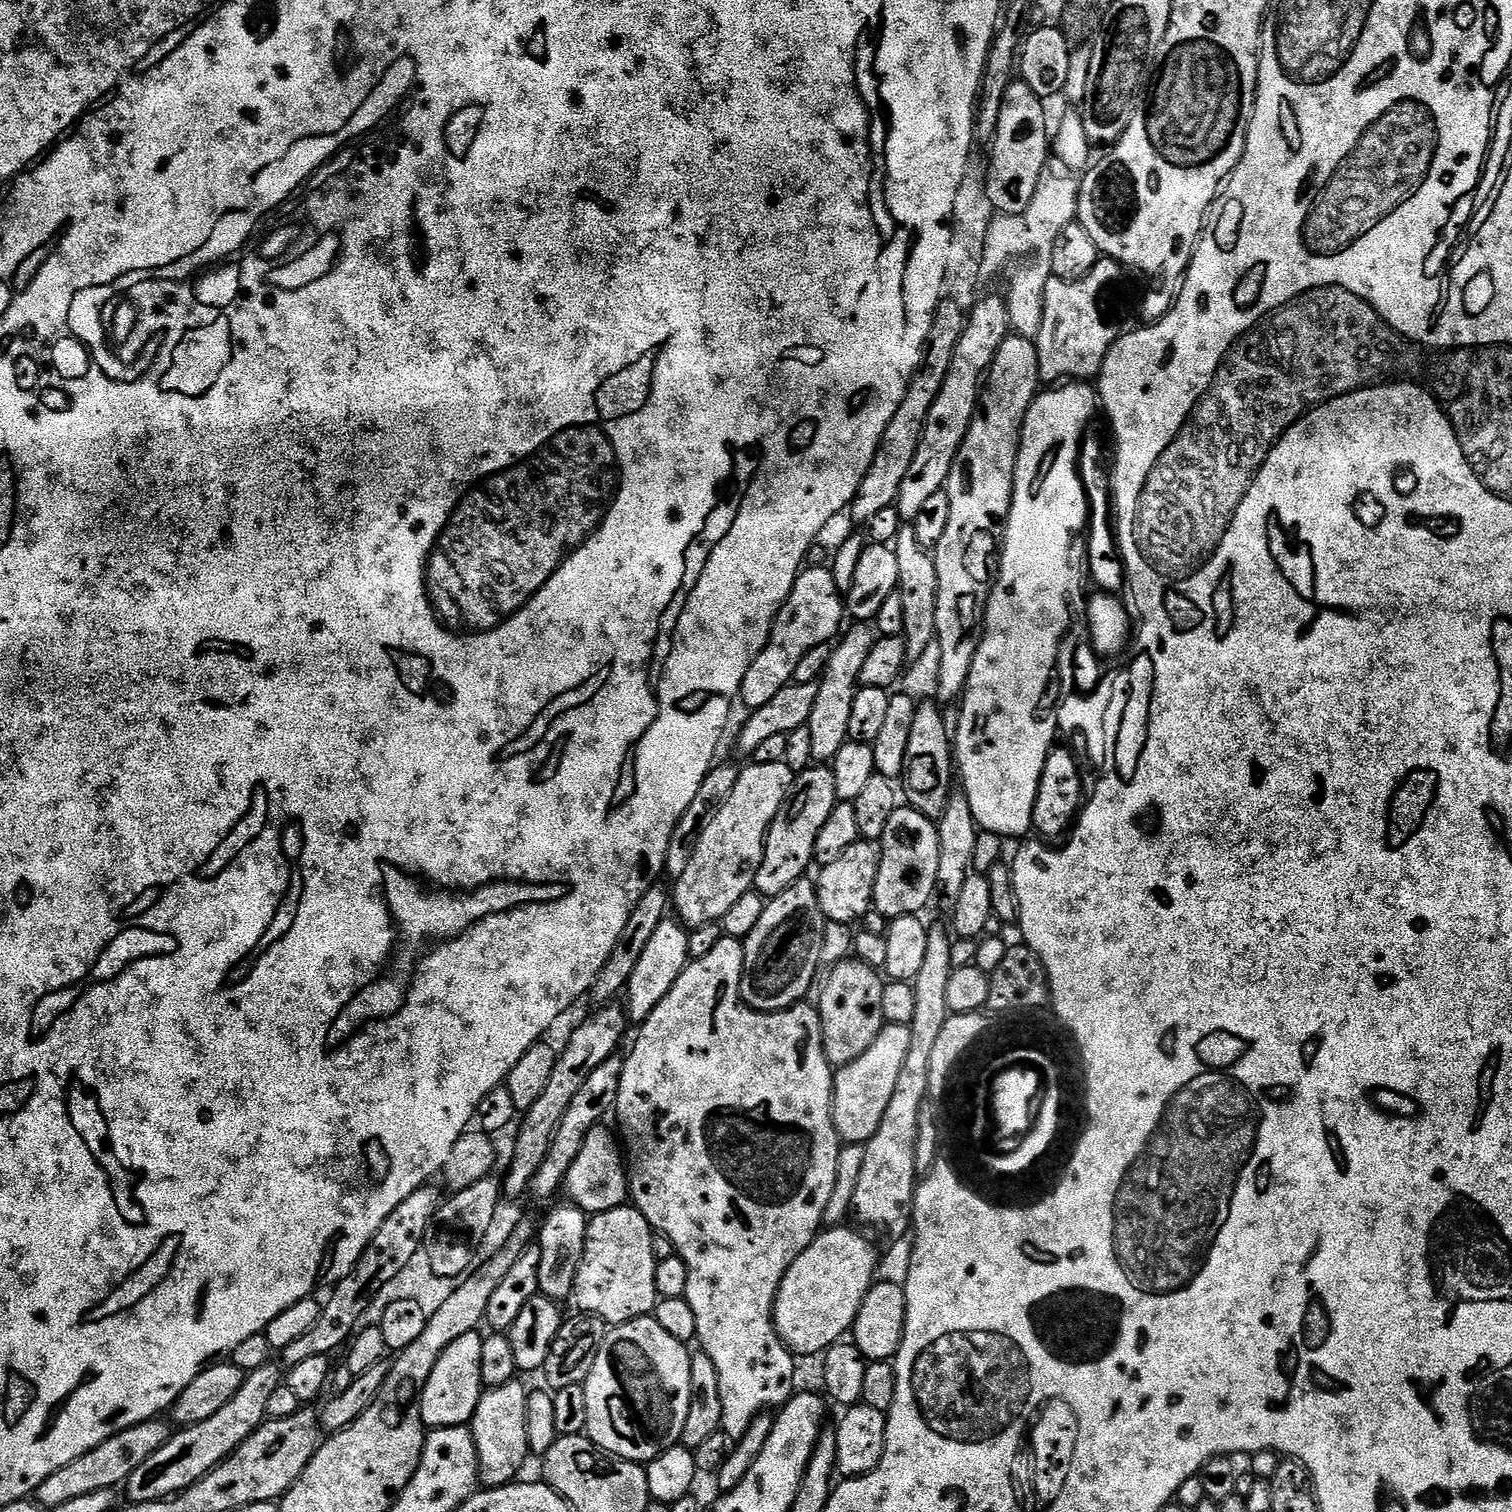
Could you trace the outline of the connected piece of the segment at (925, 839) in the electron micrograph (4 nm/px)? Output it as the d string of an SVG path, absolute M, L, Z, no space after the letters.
M898 806L890 814L890 822L886 822L886 830L878 841L880 865L878 876L874 882L874 894L872 903L876 911L887 918L894 916L915 916L923 913L923 908L932 900L932 895L937 895L938 885L938 854L940 843L938 842L938 830L933 819L922 815L918 810L907 806Z

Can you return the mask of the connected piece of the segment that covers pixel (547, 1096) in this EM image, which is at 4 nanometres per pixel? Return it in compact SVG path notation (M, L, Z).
M616 1002L606 1003L597 1007L593 1016L588 1016L576 1030L571 1034L566 1048L557 1055L554 1073L543 1090L542 1095L534 1102L534 1106L523 1115L519 1136L516 1140L514 1158L507 1169L505 1169L501 1181L501 1195L508 1201L518 1199L524 1192L529 1191L534 1174L545 1160L549 1152L550 1142L556 1128L561 1124L562 1116L570 1102L574 1100L578 1090L586 1083L586 1078L602 1066L602 1062L609 1060L617 1051L620 1039L624 1036L624 1024L626 1025L626 1012Z

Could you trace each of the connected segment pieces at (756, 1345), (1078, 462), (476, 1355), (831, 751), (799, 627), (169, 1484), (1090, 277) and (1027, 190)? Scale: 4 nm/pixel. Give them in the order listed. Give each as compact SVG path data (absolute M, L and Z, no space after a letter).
M721 935L718 946L714 946L706 958L698 958L684 967L684 973L678 982L674 982L670 994L666 994L647 1020L639 1025L640 1033L632 1044L632 1053L623 1057L624 1069L620 1075L614 1109L614 1117L620 1123L622 1148L626 1153L631 1203L646 1218L653 1233L660 1235L661 1232L676 1247L673 1248L675 1255L686 1262L688 1277L683 1297L688 1301L690 1310L694 1310L699 1347L708 1355L710 1362L714 1362L714 1370L718 1370L718 1390L722 1402L720 1427L730 1438L744 1436L756 1416L783 1408L794 1395L792 1379L796 1376L797 1361L780 1341L772 1320L772 1307L786 1270L790 1270L794 1258L811 1246L821 1231L826 1202L830 1202L830 1194L834 1194L834 1182L838 1178L838 1154L842 1147L832 1118L834 1068L824 1053L824 1032L820 1028L819 1011L813 1005L811 1008L808 1002L794 1004L780 1012L756 1012L747 1008L740 997L743 973L744 940L725 935Z
M1099 383L1095 385L1096 398L1092 400L1088 415L1084 418L1084 424L1080 426L1078 438L1076 438L1076 452L1074 456L1074 473L1076 482L1080 488L1088 488L1094 500L1094 520L1088 520L1090 534L1088 534L1088 548L1092 554L1108 554L1116 548L1116 536L1120 530L1120 514L1112 514L1106 510L1106 484L1115 484L1118 475L1117 462L1120 460L1121 440L1116 435L1114 424L1111 421L1111 413L1107 413L1102 397L1105 388Z
M479 1331L462 1334L462 1338L454 1338L454 1342L450 1342L450 1346L446 1346L446 1350L438 1358L438 1362L434 1366L434 1370L430 1374L430 1378L420 1395L420 1417L425 1429L449 1428L459 1424L467 1425L471 1421L474 1410L478 1406L482 1395L480 1379L482 1378L483 1341L484 1336Z
M852 627L856 628L850 629L848 633L845 631L835 641L824 674L818 681L820 689L818 698L814 698L814 710L810 710L806 727L810 730L810 754L816 762L832 761L838 750L842 750L842 746L849 741L850 706L854 704L858 691L862 662L866 662L866 654L870 654L874 643L874 632L871 627Z
M824 566L805 567L796 577L786 602L772 622L772 632L766 646L756 655L750 670L746 670L746 678L742 678L739 703L744 703L748 710L766 706L778 690L793 683L792 675L794 670L798 670L798 662L802 662L804 655L814 650L814 646L828 644L841 631L840 619L845 619L845 616L846 604L831 571Z
M269 1362L258 1370L247 1373L238 1394L234 1394L234 1398L230 1398L230 1402L226 1402L226 1406L222 1406L222 1410L218 1410L214 1418L181 1427L157 1452L150 1454L150 1458L146 1458L146 1462L142 1462L138 1470L128 1475L127 1499L134 1504L167 1500L178 1492L186 1491L191 1484L197 1484L206 1473L214 1471L223 1460L228 1459L264 1423L268 1415L266 1406L270 1394L274 1394L274 1390L282 1386L282 1368L277 1364Z
M1104 258L1089 270L1087 276L1079 279L1048 278L1048 281L1043 281L1042 322L1034 337L1041 381L1047 382L1055 376L1088 378L1091 372L1092 375L1099 373L1104 356L1112 344L1108 341L1108 332L1104 332L1104 328L1100 328L1100 320L1096 320L1096 304L1092 304L1092 300L1096 288L1100 288L1100 276L1104 276L1104 272L1112 273L1116 267L1115 260Z
M1019 78L1003 85L1000 98L996 133L992 136L992 157L988 160L988 177L984 180L984 188L982 184L982 192L988 195L997 213L1017 215L1026 210L1036 181L1042 175L1044 148L1046 152L1044 108L1040 105L1043 104L1041 97L1034 95Z

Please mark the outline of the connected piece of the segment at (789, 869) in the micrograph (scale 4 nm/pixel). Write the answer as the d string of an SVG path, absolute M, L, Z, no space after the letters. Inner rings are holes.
M809 766L806 771L795 773L788 796L782 802L774 822L764 839L764 857L756 875L754 891L759 896L771 898L790 890L794 882L805 879L808 867L813 867L814 842L818 830L837 806L834 776L831 767Z

